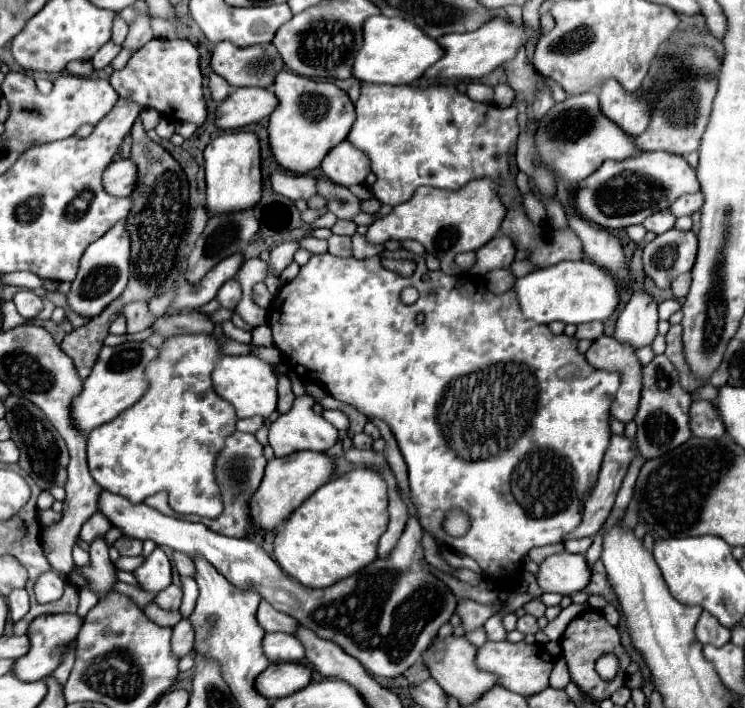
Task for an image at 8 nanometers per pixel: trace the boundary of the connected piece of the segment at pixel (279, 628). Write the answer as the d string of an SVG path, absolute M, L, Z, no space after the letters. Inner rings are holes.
M261 600L259 610L257 610L257 622L263 626L265 632L287 632L287 634L295 634L299 628L299 622L287 614L281 614L279 610L275 610L269 602Z

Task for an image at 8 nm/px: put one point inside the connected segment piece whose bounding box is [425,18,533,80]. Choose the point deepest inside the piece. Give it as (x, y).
(473, 55)

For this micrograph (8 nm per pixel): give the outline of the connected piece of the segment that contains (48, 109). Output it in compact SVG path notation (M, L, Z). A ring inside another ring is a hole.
M7 72L1 84L1 92L11 106L11 114L5 122L3 150L25 152L31 148L33 140L55 142L69 138L81 124L97 124L117 102L117 92L107 80L101 78L81 78L81 76L57 76L51 94L43 96L35 88L35 80L23 72Z

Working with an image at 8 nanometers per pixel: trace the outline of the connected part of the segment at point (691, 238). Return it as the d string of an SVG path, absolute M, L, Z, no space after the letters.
M671 228L659 234L643 248L643 268L659 288L669 284L683 272L691 272L697 256L697 234Z

